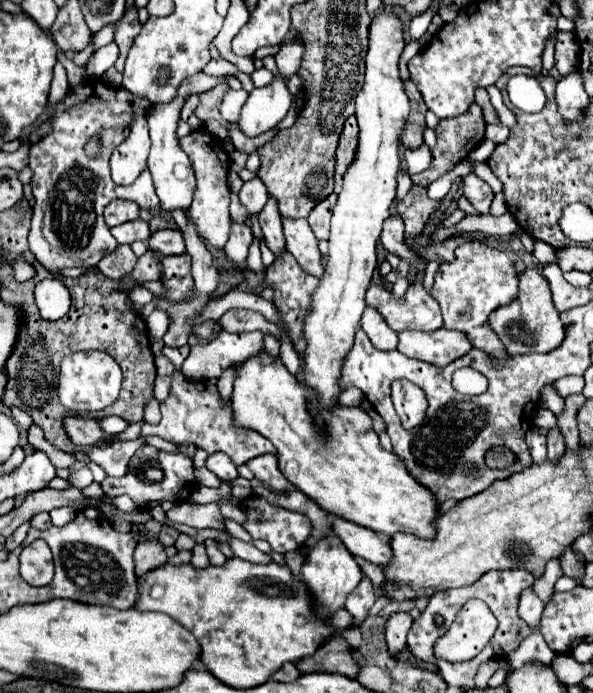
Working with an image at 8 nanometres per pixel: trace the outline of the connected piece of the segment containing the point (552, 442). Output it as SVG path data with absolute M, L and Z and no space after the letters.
M558 427L550 429L548 431L548 459L560 459L560 455L564 455L566 451L566 443L564 443L564 437L560 433Z

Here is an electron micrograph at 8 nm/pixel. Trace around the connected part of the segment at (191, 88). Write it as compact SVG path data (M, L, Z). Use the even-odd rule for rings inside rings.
M196 73L192 77L186 77L182 81L182 85L176 91L176 97L170 103L164 105L154 105L148 109L148 125L150 125L150 139L152 139L152 147L150 147L150 157L148 157L148 169L152 173L154 185L156 185L156 193L160 199L160 205L164 211L172 211L172 209L184 209L192 203L192 193L196 187L196 179L194 179L194 171L190 165L188 155L180 149L178 143L178 121L180 121L180 111L184 107L184 101L190 95L202 95L204 91L214 89L218 83L226 83L230 89L240 89L240 81L234 75L226 75L226 77L214 77L214 75L206 75L206 73Z

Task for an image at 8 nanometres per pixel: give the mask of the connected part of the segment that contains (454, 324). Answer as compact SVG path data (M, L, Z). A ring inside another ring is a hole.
M466 241L456 249L456 259L452 263L440 265L434 275L430 295L440 305L446 329L462 331L474 347L490 353L498 361L504 361L508 353L504 345L500 345L500 339L492 333L492 329L488 329L488 315L500 305L512 301L516 297L516 289L516 267L506 253L480 241Z

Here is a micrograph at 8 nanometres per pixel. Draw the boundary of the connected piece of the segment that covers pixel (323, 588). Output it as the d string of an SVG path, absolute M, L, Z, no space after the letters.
M330 529L324 539L320 539L314 549L310 551L304 567L302 567L302 579L306 581L308 589L312 591L316 599L316 613L320 617L330 617L338 607L344 605L348 593L360 583L362 571L354 559L354 555L346 549L346 545L340 541L340 537Z

